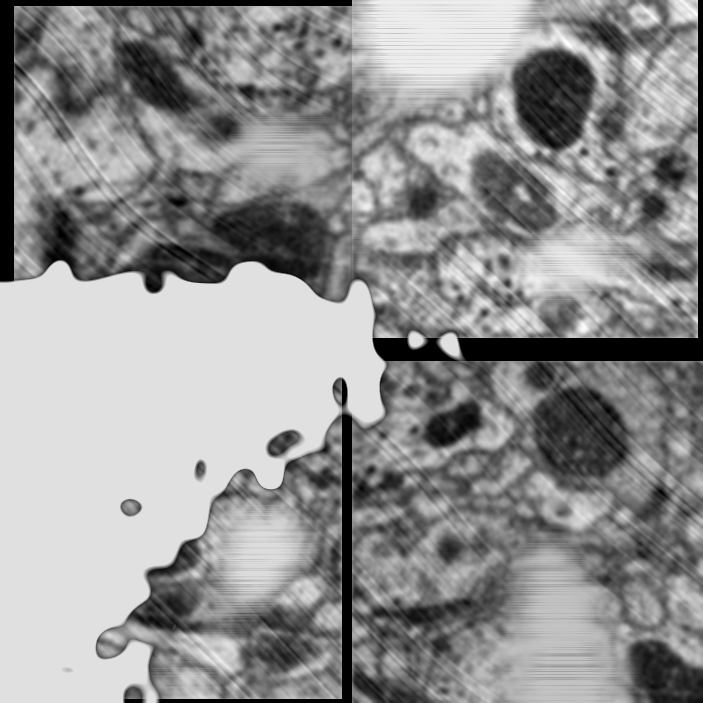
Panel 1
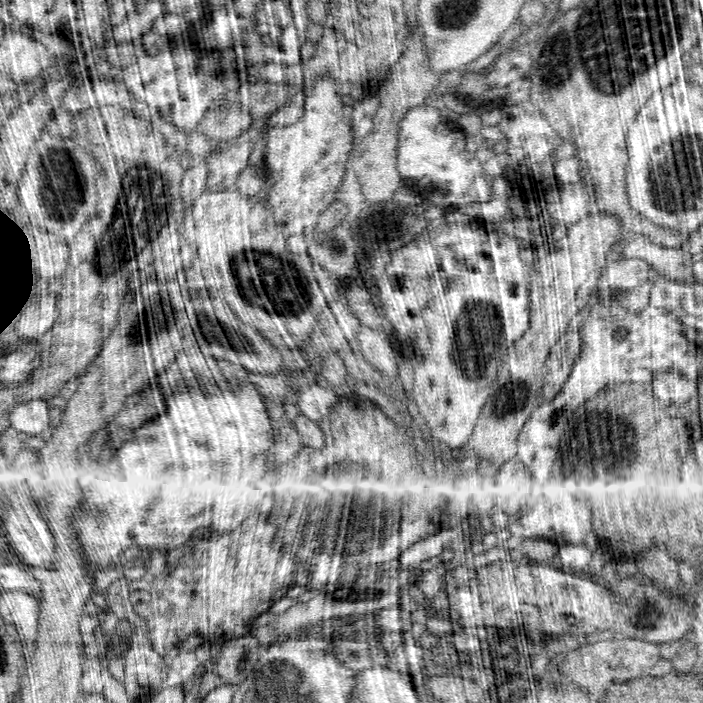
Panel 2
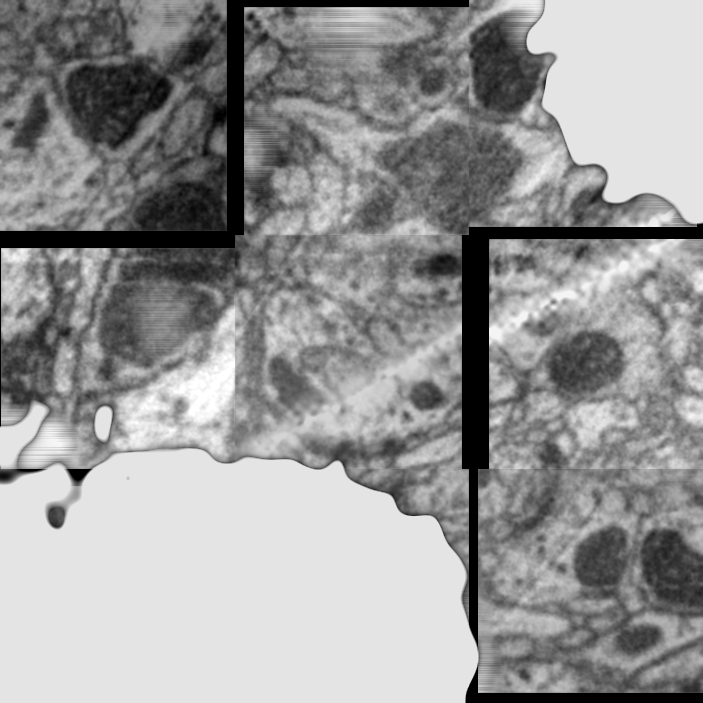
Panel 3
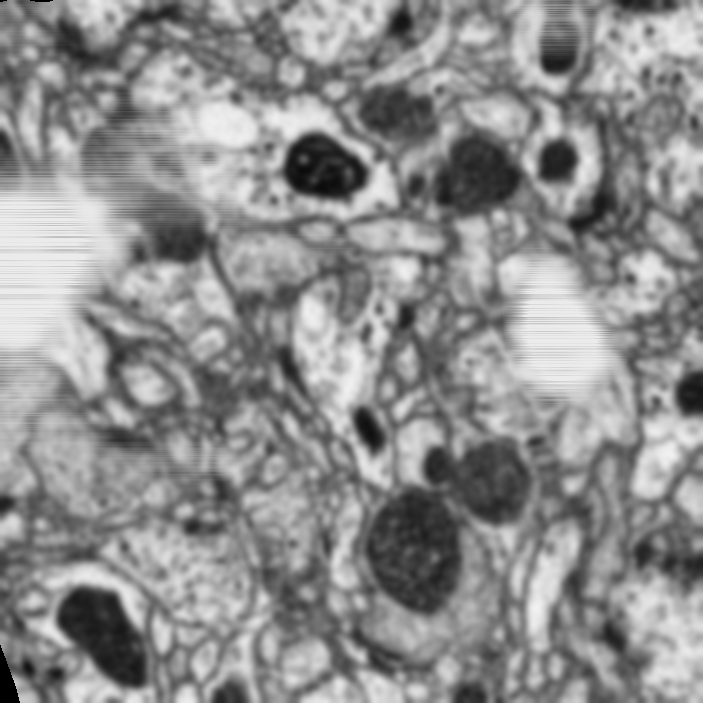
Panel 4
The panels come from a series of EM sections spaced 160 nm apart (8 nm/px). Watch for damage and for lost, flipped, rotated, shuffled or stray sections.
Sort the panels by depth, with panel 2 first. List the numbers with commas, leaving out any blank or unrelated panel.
2, 4, 1, 3

